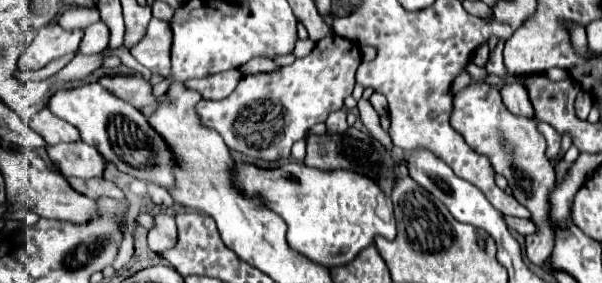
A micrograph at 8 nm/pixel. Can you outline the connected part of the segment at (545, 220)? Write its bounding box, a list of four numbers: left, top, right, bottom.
[451,82,555,266]

